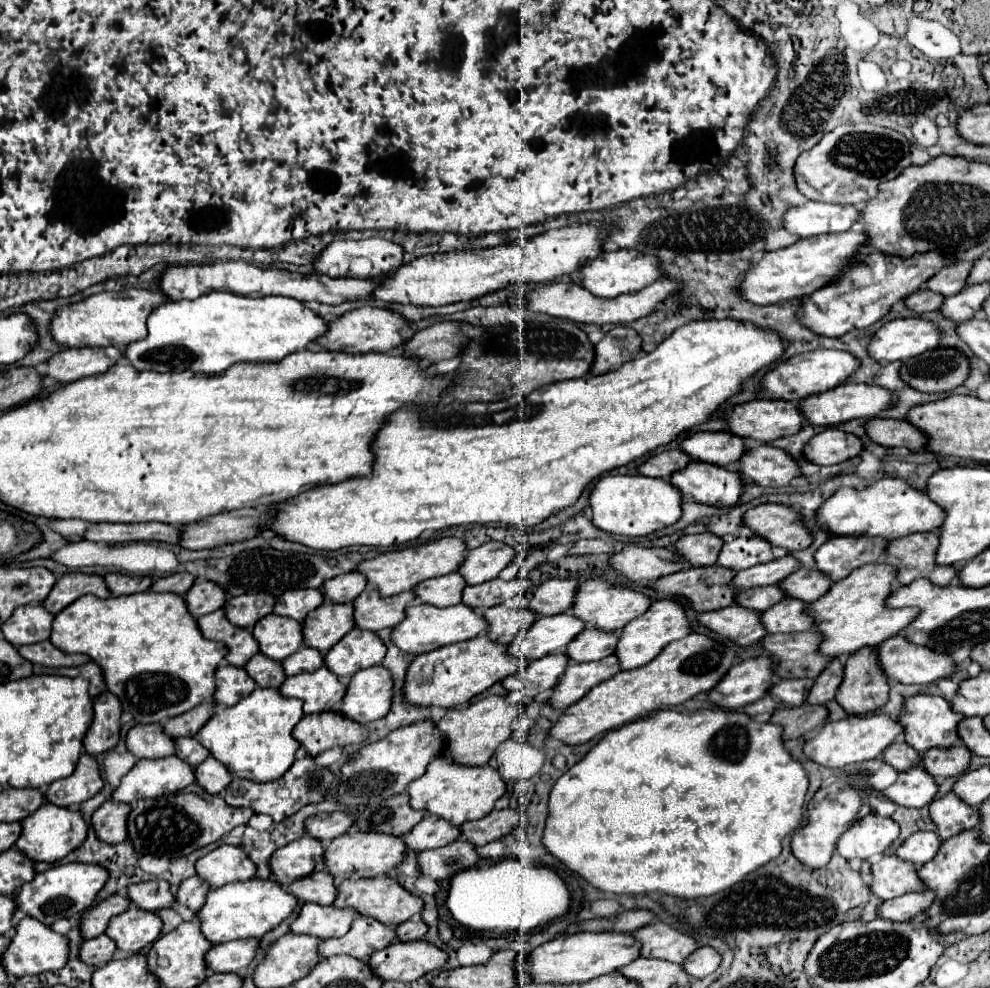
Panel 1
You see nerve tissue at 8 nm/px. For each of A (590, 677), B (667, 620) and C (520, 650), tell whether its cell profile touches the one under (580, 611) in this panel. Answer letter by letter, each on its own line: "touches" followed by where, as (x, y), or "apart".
A: apart
B: touches (637, 616)
C: touches (579, 618)

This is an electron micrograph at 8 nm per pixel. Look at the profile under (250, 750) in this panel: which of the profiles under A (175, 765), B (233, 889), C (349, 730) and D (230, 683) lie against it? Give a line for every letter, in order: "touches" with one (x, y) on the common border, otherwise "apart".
A: apart
B: apart
C: touches (293, 729)
D: touches (237, 701)

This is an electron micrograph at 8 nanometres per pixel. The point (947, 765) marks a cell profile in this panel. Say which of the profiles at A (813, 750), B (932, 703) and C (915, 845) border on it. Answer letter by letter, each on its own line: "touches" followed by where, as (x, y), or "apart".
A: apart
B: touches (941, 747)
C: apart

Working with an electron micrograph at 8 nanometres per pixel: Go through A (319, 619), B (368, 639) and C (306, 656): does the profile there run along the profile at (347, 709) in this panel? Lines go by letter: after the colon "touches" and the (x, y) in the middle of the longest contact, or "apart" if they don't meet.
A: apart
B: touches (361, 669)
C: apart

